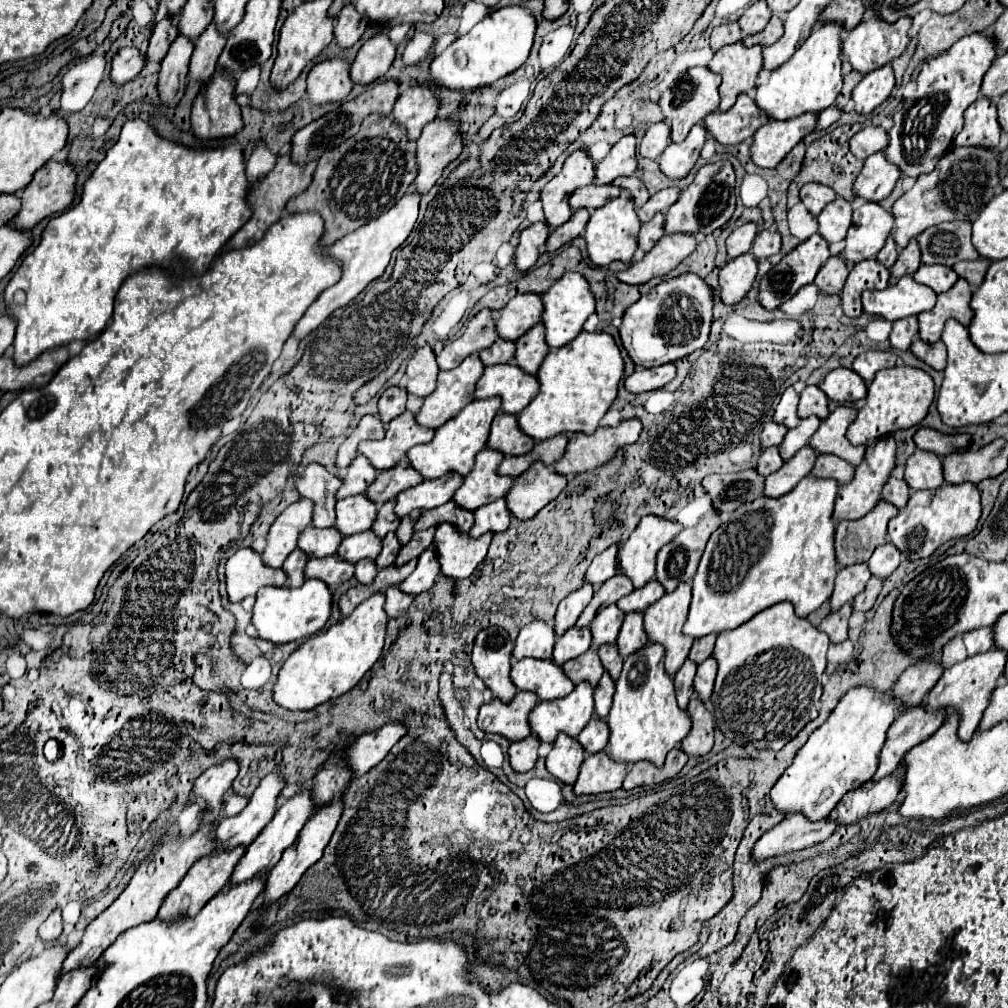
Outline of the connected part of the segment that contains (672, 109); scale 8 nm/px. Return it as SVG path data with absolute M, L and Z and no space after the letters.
M694 66L686 72L682 72L670 84L670 88L660 96L660 106L662 106L662 112L666 116L666 122L672 128L674 142L684 140L684 136L690 132L690 128L694 124L702 122L710 112L714 112L718 108L718 104L720 104L718 86L720 86L720 78L714 72L710 72L708 66Z

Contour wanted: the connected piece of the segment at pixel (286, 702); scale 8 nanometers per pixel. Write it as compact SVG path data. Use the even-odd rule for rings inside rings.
M382 592L372 594L350 616L330 626L328 630L308 638L284 662L274 686L274 700L288 710L312 710L318 704L352 690L382 656L388 624L384 602L386 596L382 596Z

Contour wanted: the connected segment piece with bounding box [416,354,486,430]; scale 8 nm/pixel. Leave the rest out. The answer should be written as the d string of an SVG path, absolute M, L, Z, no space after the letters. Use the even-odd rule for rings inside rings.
M470 354L458 368L442 370L438 374L438 388L424 398L424 404L416 414L418 424L436 430L468 406L474 400L474 384L480 380L484 368L482 360L478 360L476 354Z

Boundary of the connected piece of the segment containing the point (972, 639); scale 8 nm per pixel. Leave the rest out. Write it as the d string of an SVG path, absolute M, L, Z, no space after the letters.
M978 628L974 632L964 634L964 644L966 644L968 656L988 652L992 648L992 628Z

